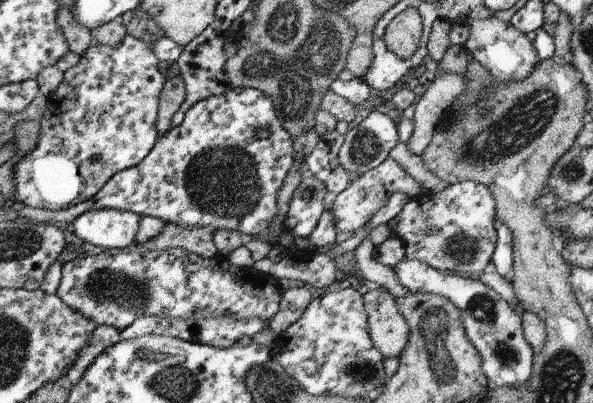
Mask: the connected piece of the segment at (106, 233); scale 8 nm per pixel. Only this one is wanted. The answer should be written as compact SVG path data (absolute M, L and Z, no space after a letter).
M91 209L79 215L69 226L81 239L99 250L128 247L139 234L140 216L117 209Z

